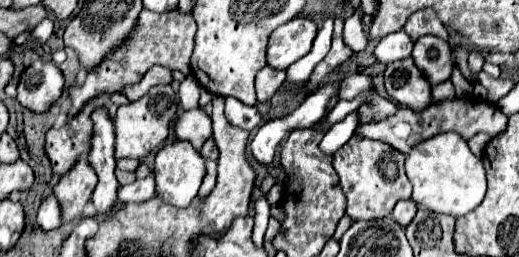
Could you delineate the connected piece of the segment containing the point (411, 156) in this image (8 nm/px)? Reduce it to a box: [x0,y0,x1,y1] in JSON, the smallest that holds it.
[406,133,486,217]

